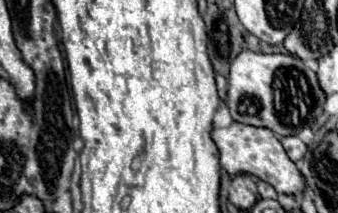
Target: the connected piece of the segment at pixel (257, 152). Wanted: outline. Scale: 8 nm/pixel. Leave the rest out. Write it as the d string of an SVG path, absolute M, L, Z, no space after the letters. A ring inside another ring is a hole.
M231 123L225 129L213 127L211 139L215 141L215 145L221 153L221 167L229 175L251 173L251 175L259 177L261 181L273 185L277 193L299 195L303 191L303 187L305 187L303 175L297 171L297 167L287 157L287 153L283 149L283 145L279 143L279 139L267 127L249 127L249 125L243 125L243 123Z

